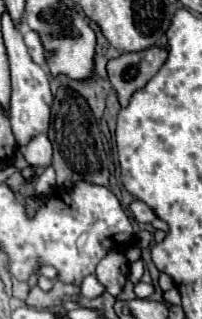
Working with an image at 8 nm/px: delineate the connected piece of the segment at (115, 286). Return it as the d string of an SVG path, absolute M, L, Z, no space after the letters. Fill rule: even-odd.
M109 251L95 269L95 277L113 297L117 297L123 285L127 283L127 273L129 273L129 261L121 251Z

